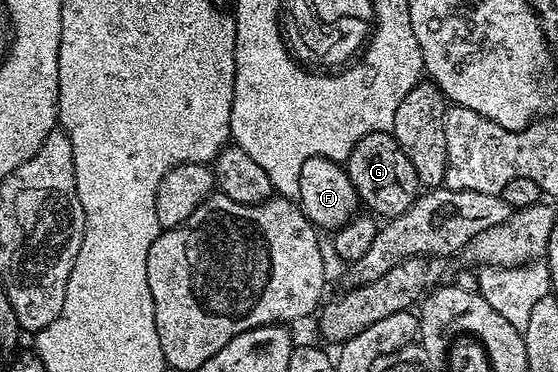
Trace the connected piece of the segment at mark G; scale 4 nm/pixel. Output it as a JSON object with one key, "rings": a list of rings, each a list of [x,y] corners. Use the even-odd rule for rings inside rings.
{"rings":[[[370,132],[362,136],[348,154],[345,167],[359,196],[360,205],[376,217],[390,218],[405,214],[405,210],[409,210],[409,206],[413,206],[415,199],[421,195],[413,162],[405,158],[405,150],[401,150],[390,132]]]}

